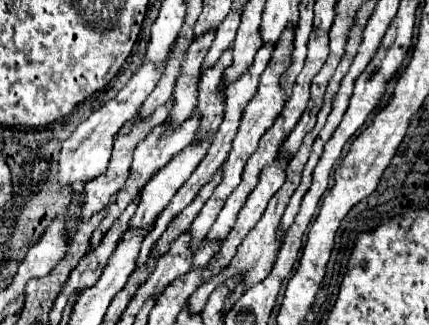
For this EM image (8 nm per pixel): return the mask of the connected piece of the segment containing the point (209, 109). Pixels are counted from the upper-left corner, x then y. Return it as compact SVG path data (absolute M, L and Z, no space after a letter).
M230 49L222 53L222 57L202 73L200 81L200 93L198 93L198 107L196 111L202 113L202 125L196 133L196 139L200 135L210 133L212 129L218 129L222 123L222 93L218 93L218 81L222 81L222 69L230 65Z

